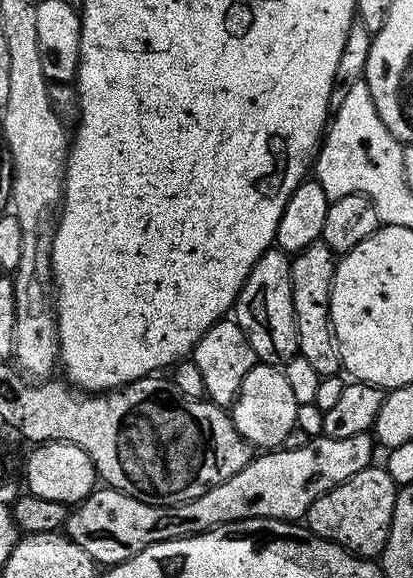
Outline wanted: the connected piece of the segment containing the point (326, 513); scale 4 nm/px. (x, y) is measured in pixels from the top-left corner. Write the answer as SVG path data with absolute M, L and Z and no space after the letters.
M378 465L366 467L361 473L329 489L313 505L309 505L305 516L308 531L320 535L338 547L343 547L361 559L374 560L382 556L383 547L389 537L389 525L393 521L393 505L397 485L389 473Z

